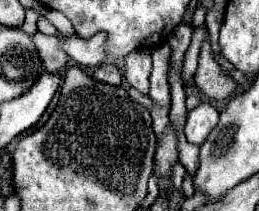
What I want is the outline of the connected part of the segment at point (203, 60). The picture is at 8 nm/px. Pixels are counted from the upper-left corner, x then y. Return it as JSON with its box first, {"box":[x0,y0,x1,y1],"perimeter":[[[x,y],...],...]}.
{"box":[195,34,235,100],"perimeter":[[[209,34],[205,36],[203,44],[201,44],[201,52],[199,52],[199,66],[195,72],[195,84],[197,88],[213,98],[213,100],[225,100],[233,94],[235,90],[235,82],[229,74],[223,72],[223,68],[215,62],[213,52],[211,52],[211,42],[209,42]]]}

